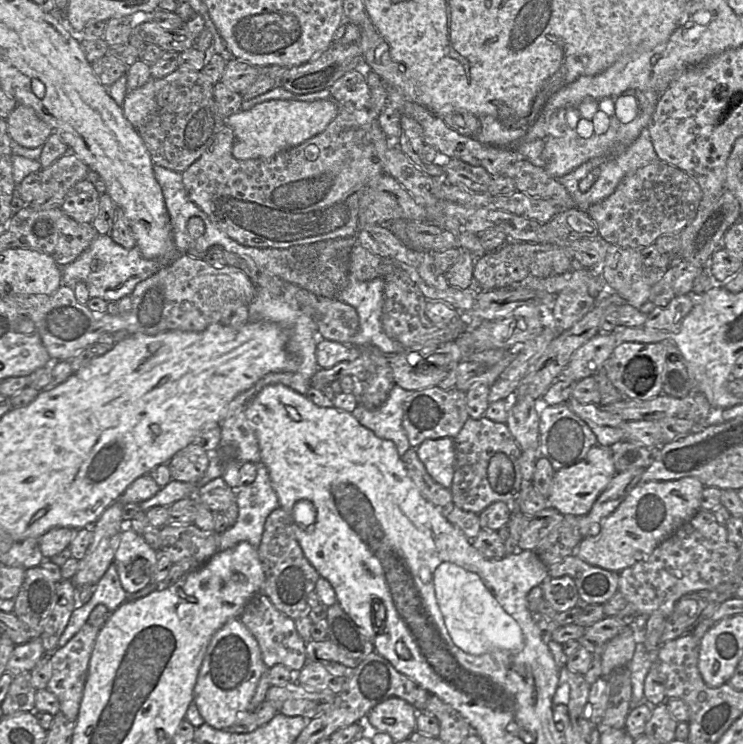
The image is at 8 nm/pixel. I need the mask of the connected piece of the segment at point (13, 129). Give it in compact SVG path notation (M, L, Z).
M18 104L6 119L9 137L25 148L43 146L53 133L52 128L42 121L28 106Z

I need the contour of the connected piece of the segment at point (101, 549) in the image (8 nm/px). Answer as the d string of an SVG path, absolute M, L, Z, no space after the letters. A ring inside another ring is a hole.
M115 501L91 527L94 535L93 541L85 556L79 560L76 574L70 579L76 588L97 585L113 563L124 527L123 507L120 501Z

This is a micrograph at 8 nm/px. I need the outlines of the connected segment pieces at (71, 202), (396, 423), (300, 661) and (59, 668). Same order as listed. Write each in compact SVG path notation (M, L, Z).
M81 180L67 193L60 208L76 222L91 223L97 213L99 196L91 182Z
M354 379L354 383L357 407L352 414L362 426L373 431L376 436L392 441L396 446L398 455L402 457L411 448L402 425L404 404L414 391L395 385L385 403L379 409L370 411L360 403L362 382Z
M263 593L254 596L245 606L240 621L256 639L267 668L283 665L293 673L298 673L307 663L306 641L298 634L295 620L278 611Z
M85 623L65 646L57 648L50 654L51 677L47 684L47 690L58 699L61 713L72 722L75 722L78 716L89 661L99 630L100 628Z

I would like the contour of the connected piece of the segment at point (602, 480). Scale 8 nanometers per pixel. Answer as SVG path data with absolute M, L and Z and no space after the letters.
M593 446L580 462L557 470L553 477L548 505L564 515L585 516L616 474L610 447Z

